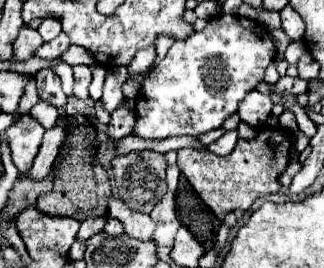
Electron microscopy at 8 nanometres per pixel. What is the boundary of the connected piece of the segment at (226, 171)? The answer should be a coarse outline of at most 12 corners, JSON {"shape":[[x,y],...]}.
{"shape":[[281,129],[227,157],[179,149],[177,167],[223,219],[281,191],[293,143]]}

